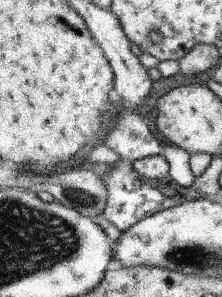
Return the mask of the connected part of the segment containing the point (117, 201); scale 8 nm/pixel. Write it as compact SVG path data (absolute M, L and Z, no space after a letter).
M118 160L108 166L108 174L103 172L101 182L105 186L105 204L103 206L103 216L119 230L125 232L127 228L133 226L145 217L151 216L162 209L161 202L163 194L157 188L153 188L139 178L139 174L131 168L131 161Z

